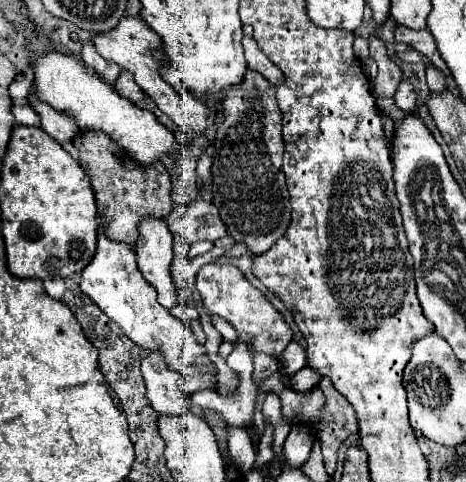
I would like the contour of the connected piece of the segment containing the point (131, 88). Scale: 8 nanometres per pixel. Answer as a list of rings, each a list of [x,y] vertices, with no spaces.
[[[125,69],[119,73],[113,89],[115,89],[119,95],[127,97],[129,101],[133,101],[133,103],[137,103],[137,101],[141,101],[141,99],[145,97],[145,93],[143,93],[143,91],[139,89],[139,85],[133,81],[133,75],[131,75],[129,71],[125,71]]]

